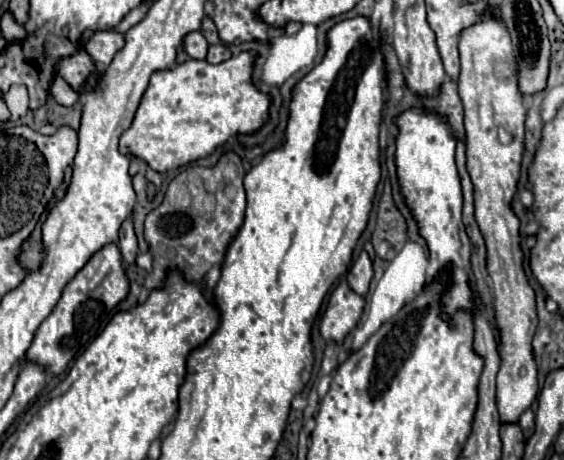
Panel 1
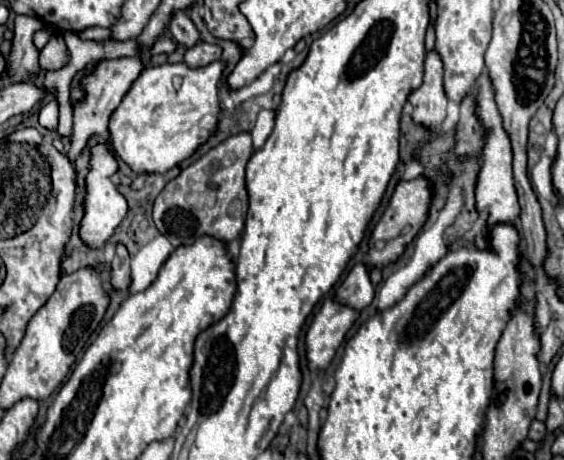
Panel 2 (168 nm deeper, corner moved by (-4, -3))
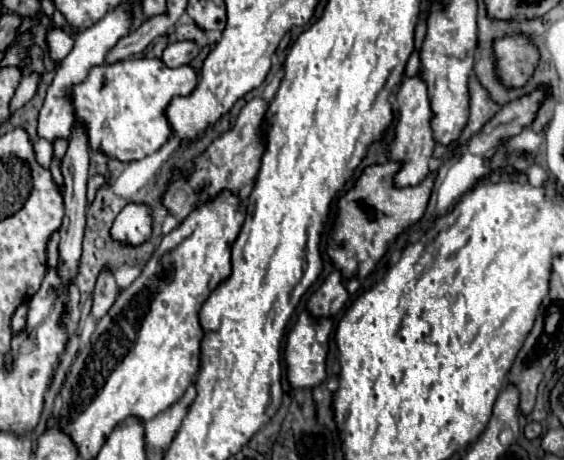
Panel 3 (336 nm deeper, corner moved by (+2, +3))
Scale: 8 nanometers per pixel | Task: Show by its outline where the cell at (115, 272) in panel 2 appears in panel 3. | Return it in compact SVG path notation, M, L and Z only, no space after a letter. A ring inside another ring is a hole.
M103 270L101 276L99 276L99 280L97 280L97 286L95 286L95 290L93 290L91 316L93 316L95 320L103 318L103 316L109 312L109 308L113 306L117 294L119 294L119 290L117 290L117 284L115 284L115 280L113 280L113 272Z

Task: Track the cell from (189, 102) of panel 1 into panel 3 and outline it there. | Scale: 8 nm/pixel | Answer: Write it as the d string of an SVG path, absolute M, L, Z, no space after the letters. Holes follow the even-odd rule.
M127 58L115 64L93 66L81 84L71 86L69 98L75 120L85 126L89 148L109 158L131 162L157 152L171 136L165 106L173 96L189 96L197 86L191 66L167 68L159 58Z

